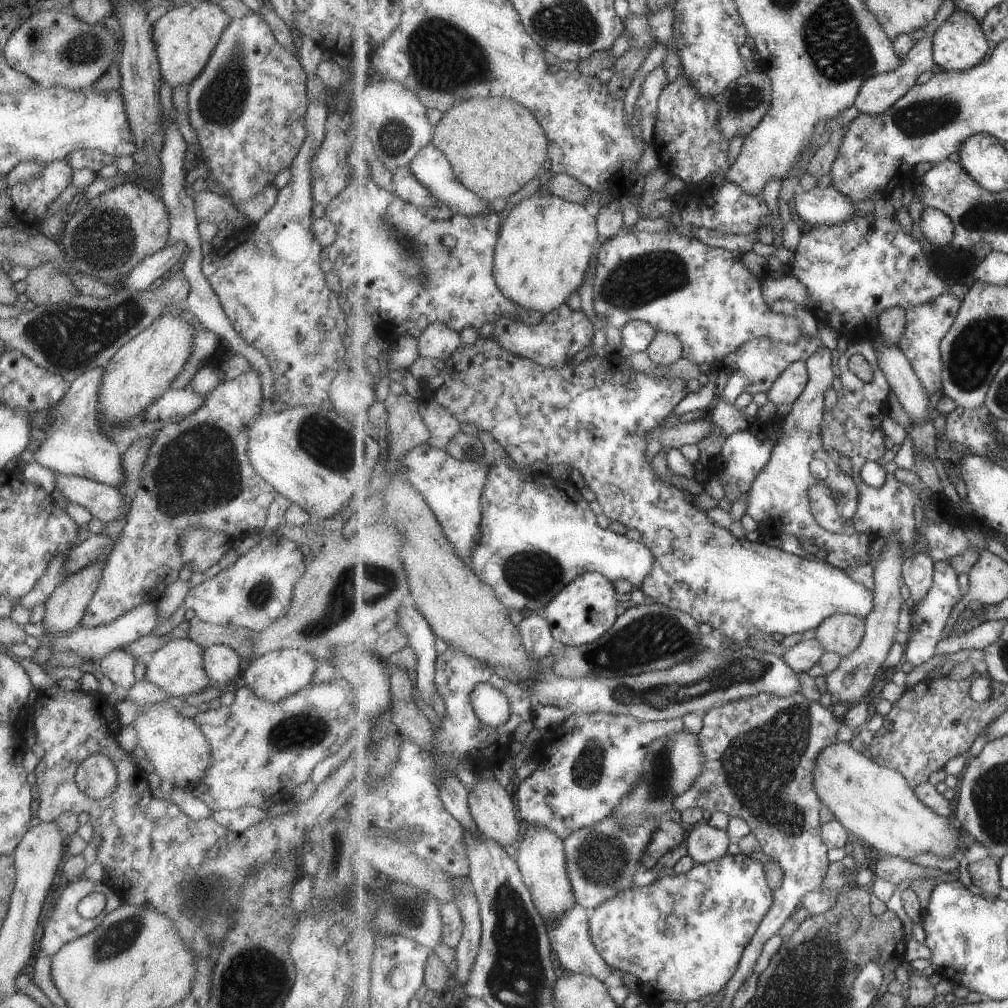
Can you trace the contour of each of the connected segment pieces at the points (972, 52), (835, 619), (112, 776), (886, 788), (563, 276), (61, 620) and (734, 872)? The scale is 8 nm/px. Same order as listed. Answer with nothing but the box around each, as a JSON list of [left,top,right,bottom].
[[935,9,990,71],[817,614,867,658],[75,754,118,800],[815,742,962,859],[495,192,600,315],[42,557,108,635],[591,854,775,1002]]

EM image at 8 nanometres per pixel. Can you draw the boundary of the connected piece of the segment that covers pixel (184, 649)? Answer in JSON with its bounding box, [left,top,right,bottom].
[146,638,213,697]

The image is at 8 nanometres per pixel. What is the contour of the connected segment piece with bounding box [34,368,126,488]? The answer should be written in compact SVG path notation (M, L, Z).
M103 368L87 370L71 382L68 392L58 405L50 409L47 428L44 429L46 438L41 447L34 451L38 464L49 468L52 472L64 475L80 475L120 488L126 482L126 474L122 470L122 455L118 447L98 428L98 392L102 382Z

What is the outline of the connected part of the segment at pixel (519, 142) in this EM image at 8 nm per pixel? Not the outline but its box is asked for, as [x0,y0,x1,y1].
[433,98,551,202]

